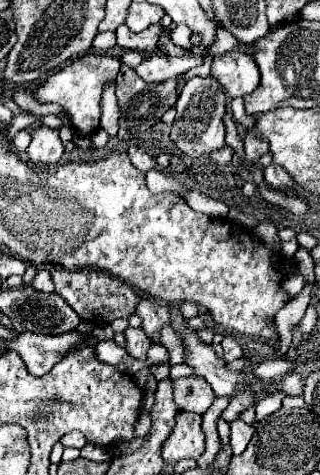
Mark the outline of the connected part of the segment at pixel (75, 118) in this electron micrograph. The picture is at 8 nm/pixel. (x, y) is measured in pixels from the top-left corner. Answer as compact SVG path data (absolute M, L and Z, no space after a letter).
M86 53L82 57L72 59L68 65L60 67L58 71L52 71L44 83L32 89L32 95L38 103L56 103L64 107L74 133L82 137L92 137L100 129L102 87L106 81L116 79L118 69L120 69L120 61L116 57L104 53Z

